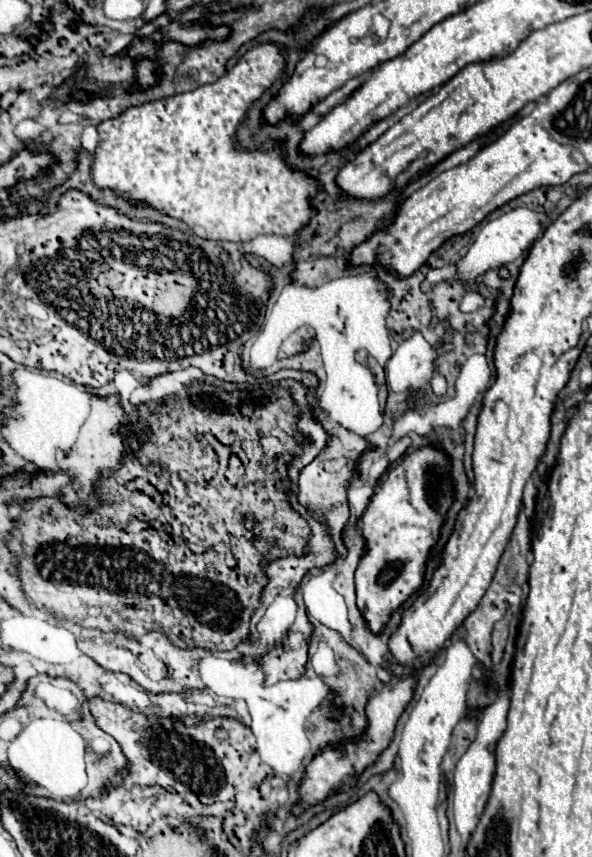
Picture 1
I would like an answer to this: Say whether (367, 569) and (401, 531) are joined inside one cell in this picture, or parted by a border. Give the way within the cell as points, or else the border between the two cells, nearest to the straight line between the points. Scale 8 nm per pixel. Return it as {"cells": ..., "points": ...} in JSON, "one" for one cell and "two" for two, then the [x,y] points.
{"cells":"one","points":[[381,547]]}

